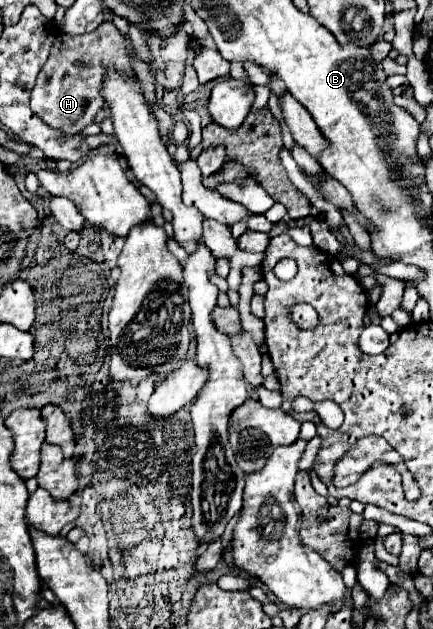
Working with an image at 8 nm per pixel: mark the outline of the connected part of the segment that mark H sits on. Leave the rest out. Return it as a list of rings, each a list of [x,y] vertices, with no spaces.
[[[104,22],[94,32],[82,36],[60,34],[56,36],[50,56],[38,74],[36,86],[32,88],[30,108],[48,126],[78,134],[88,124],[92,124],[96,120],[96,114],[106,106],[106,100],[102,98],[102,80],[108,68],[116,68],[126,78],[136,80],[138,86],[144,86],[134,70],[134,60],[138,60],[138,54],[132,40],[124,32],[120,32],[114,22]]]

